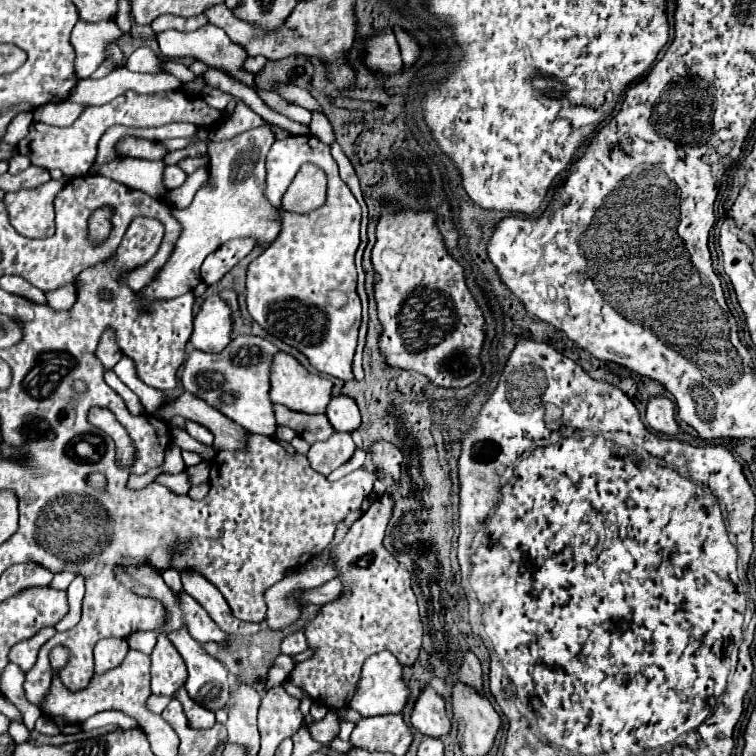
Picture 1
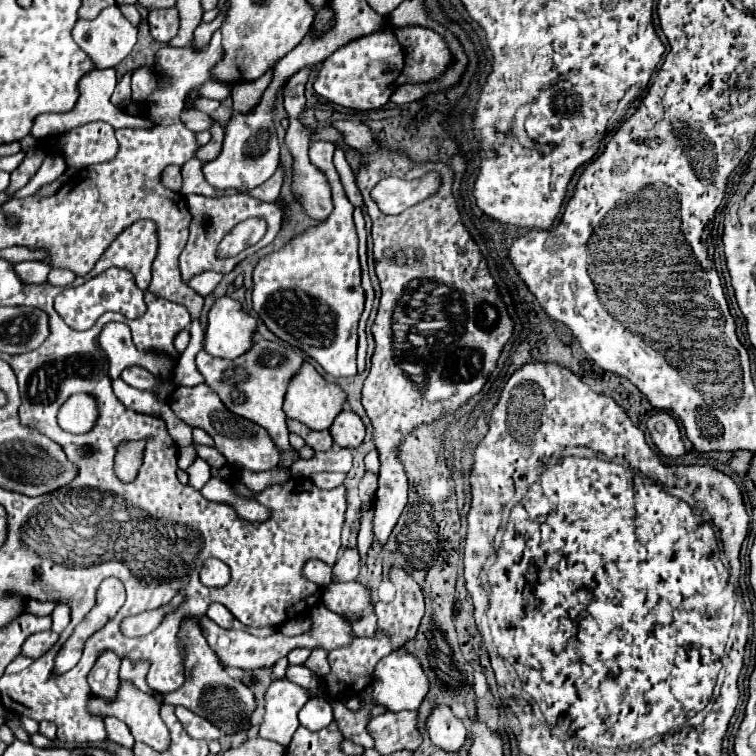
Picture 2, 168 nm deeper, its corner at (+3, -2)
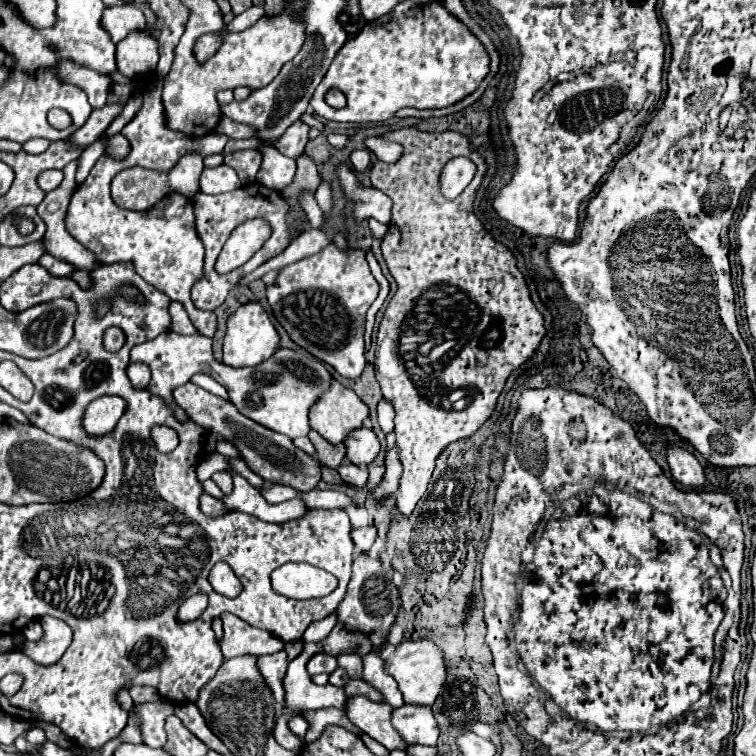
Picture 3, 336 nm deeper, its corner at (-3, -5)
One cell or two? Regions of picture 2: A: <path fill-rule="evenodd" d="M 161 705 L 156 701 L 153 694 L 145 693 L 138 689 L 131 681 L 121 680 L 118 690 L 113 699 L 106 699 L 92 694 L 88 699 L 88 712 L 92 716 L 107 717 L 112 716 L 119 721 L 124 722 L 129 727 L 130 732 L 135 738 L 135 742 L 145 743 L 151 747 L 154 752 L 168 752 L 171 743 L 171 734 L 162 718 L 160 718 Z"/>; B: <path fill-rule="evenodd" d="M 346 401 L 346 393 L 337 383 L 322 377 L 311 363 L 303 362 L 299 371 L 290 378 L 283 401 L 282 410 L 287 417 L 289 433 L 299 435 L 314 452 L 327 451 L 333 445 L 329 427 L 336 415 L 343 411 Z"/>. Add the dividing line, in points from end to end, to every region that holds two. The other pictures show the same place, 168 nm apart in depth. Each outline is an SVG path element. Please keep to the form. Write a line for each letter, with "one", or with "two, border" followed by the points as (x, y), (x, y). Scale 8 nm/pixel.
A: one
B: two, border (287, 418), (299, 420), (314, 429), (321, 430), (326, 428), (328, 430)

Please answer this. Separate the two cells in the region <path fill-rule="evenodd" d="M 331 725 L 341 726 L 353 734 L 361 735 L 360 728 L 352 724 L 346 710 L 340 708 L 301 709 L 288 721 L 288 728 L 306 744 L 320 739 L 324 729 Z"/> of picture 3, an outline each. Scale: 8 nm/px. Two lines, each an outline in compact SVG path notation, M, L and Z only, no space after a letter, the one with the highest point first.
M324 708L324 709L301 709L298 715L308 723L308 731L305 734L303 743L310 744L320 739L320 735L324 733L324 729L331 725L346 728L353 734L361 735L360 728L357 728L346 714L345 709L340 708Z
M297 714L288 721L288 728L293 734L296 734L298 738L304 739L304 736L308 731L308 723L305 723L304 719L301 719L301 716Z

